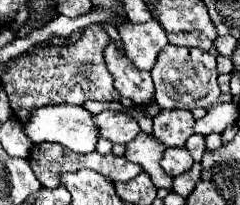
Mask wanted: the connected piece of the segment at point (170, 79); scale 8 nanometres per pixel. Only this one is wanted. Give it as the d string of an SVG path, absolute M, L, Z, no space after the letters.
M166 45L154 69L150 71L156 87L156 103L162 109L196 109L204 107L210 109L212 105L218 103L220 97L220 87L218 87L218 71L216 71L216 57L210 53L204 53L202 49L192 49L192 47L176 47L176 45Z

